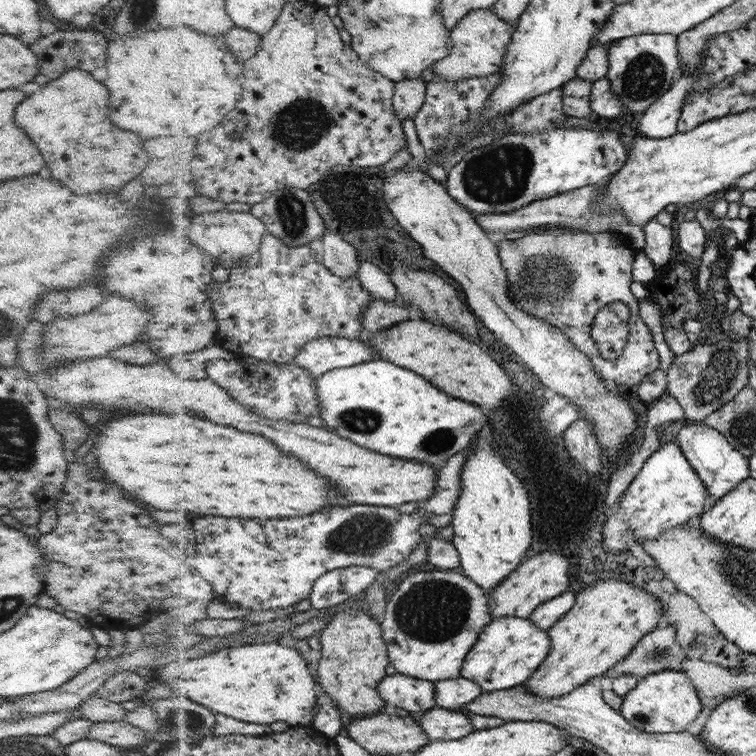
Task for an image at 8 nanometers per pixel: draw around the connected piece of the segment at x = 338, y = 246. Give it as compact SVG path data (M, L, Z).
M328 231L321 240L325 249L324 263L332 272L348 278L360 275L362 264L358 261L356 246L338 232Z

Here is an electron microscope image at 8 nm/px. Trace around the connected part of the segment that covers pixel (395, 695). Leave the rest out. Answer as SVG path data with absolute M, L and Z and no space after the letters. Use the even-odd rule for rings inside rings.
M396 672L379 684L379 691L387 700L389 710L400 707L411 714L421 715L436 708L435 683Z

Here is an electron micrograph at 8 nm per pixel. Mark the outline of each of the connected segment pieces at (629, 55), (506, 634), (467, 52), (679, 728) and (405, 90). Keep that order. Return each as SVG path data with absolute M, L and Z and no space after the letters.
M648 33L612 42L607 47L610 65L607 76L612 92L626 112L644 113L674 86L680 72L678 36Z
M519 616L493 617L463 664L462 677L474 681L483 692L503 691L526 683L551 653L551 637L535 621Z
M492 8L471 11L452 29L450 36L454 49L450 51L450 55L433 65L434 78L444 82L458 82L499 73L514 34L515 24L508 24Z
M664 670L638 679L638 684L622 699L619 713L640 730L664 734L686 731L702 709L699 693L688 675Z
M407 79L396 85L395 112L408 120L415 119L424 107L426 83L420 79Z

